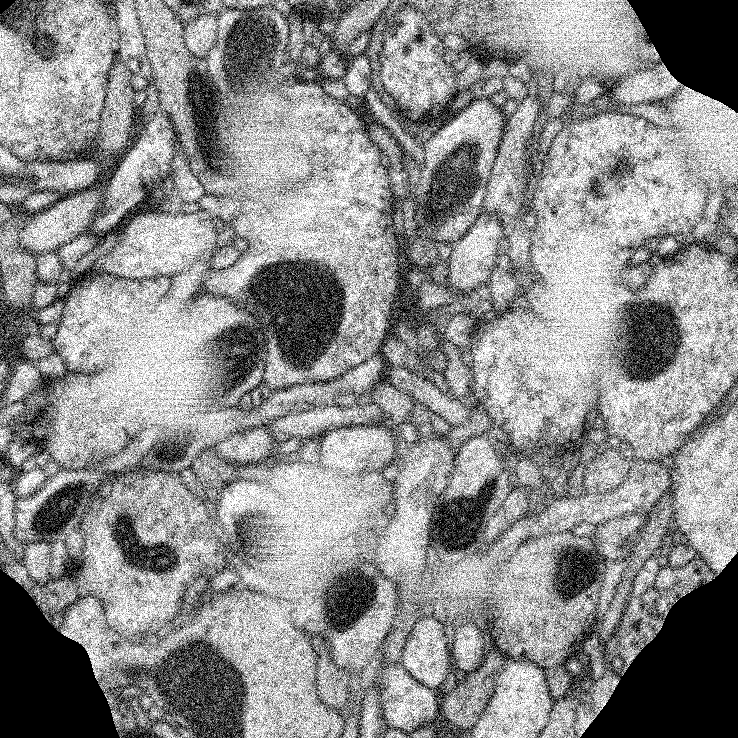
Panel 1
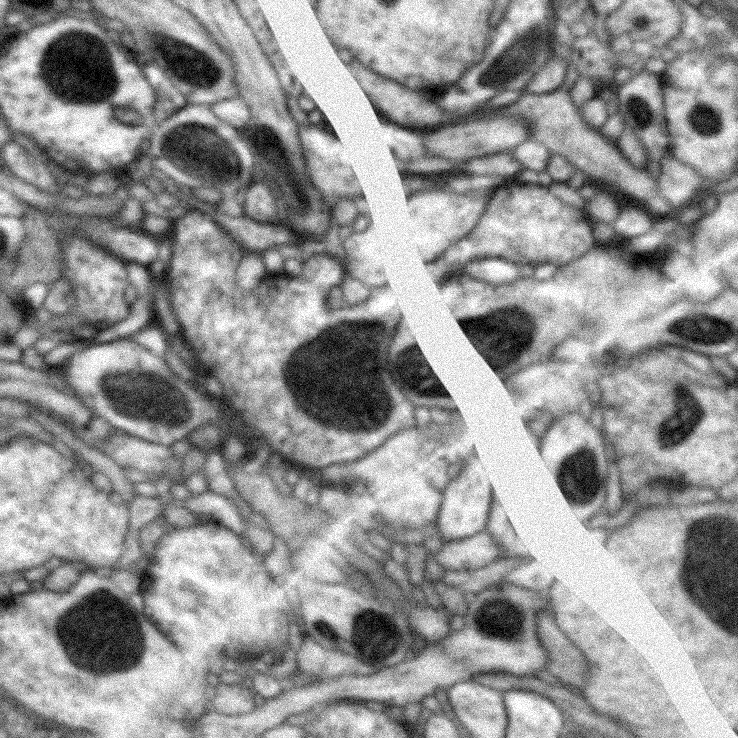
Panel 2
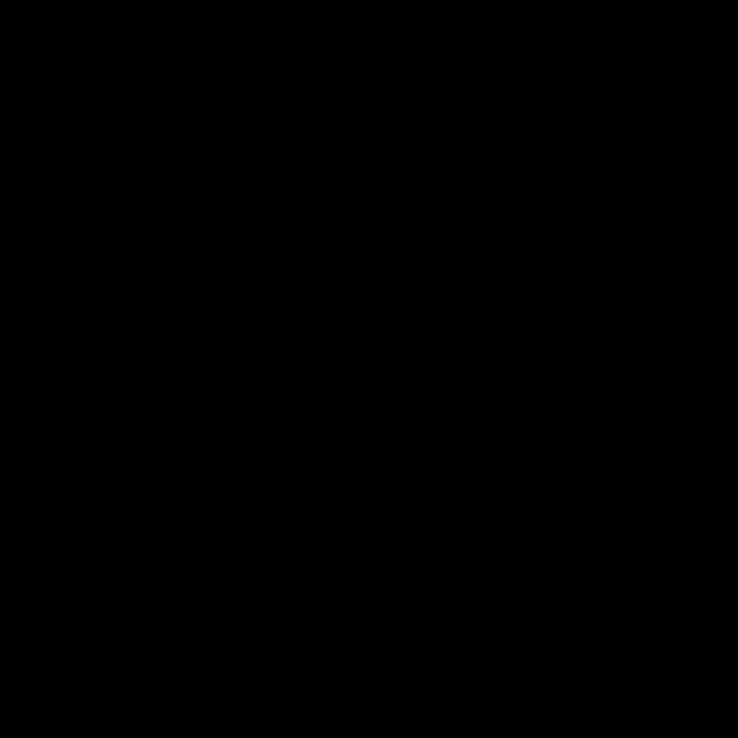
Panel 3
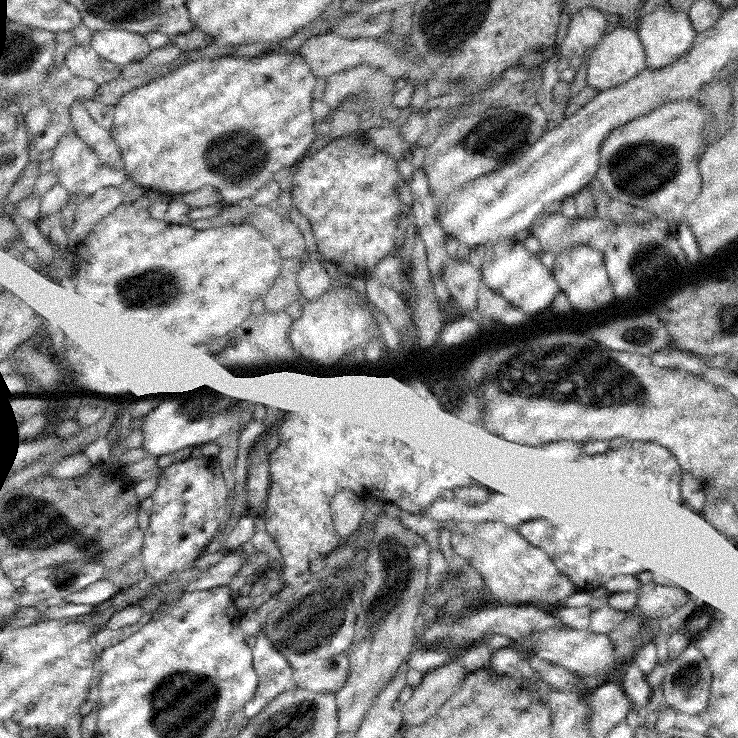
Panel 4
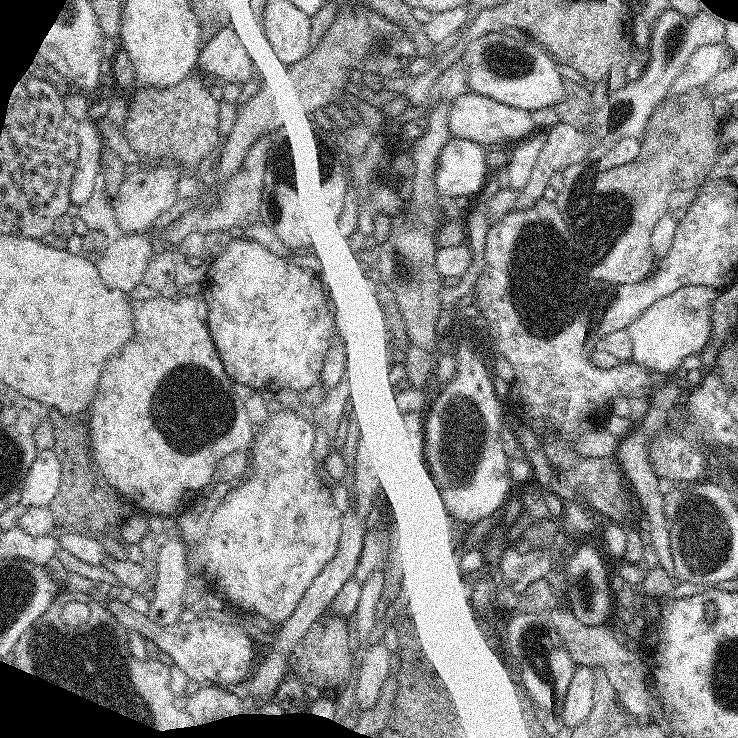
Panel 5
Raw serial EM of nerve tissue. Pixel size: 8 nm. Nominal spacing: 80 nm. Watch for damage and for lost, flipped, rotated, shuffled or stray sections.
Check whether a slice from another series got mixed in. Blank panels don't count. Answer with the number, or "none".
none

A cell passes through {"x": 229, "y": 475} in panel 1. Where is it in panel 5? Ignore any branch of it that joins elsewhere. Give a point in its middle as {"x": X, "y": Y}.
{"x": 575, "y": 108}

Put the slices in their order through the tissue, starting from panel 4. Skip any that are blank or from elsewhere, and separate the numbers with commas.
4, 1, 2, 5

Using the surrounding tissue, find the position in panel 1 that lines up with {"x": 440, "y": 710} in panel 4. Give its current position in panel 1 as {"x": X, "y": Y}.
{"x": 101, "y": 93}

